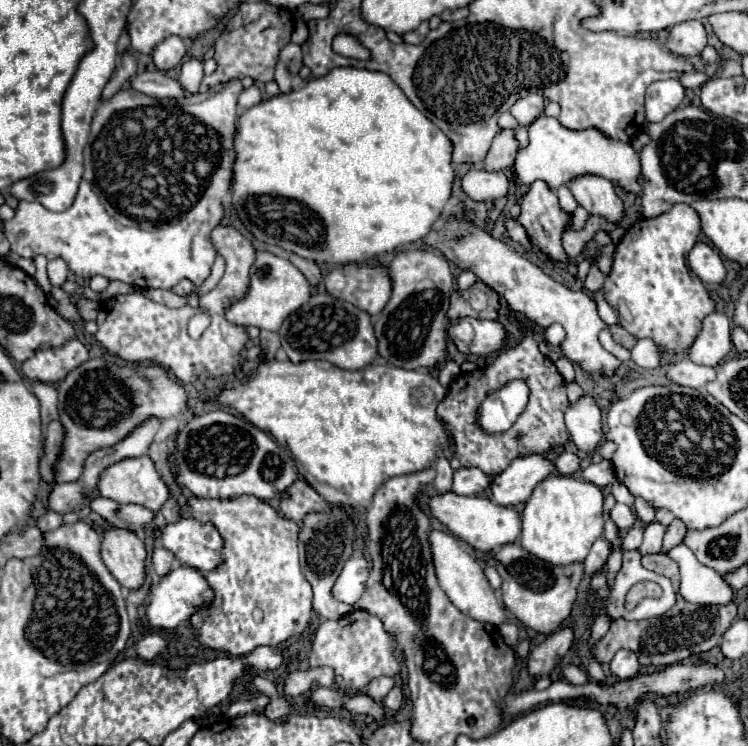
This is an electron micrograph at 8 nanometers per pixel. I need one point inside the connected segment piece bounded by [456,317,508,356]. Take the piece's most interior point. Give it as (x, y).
(488, 334)

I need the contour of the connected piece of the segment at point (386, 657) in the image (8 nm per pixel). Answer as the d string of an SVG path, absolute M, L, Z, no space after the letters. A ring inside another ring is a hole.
M354 610L340 620L326 620L318 626L312 640L312 650L308 652L308 666L310 668L330 666L336 676L330 688L342 690L344 684L346 688L344 692L356 696L370 684L372 678L396 676L400 672L400 664L392 652L394 652L394 640L384 630L380 620L376 620L376 616L364 610Z

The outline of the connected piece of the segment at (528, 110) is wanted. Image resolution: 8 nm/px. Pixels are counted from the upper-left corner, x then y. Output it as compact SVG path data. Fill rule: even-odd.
M530 94L526 98L520 98L512 108L510 114L516 118L520 126L530 126L538 116L544 112L544 98L540 94Z

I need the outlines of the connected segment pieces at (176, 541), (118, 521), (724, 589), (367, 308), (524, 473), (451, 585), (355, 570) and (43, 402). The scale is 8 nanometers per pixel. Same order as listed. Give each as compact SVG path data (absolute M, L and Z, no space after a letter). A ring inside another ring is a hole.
M182 518L176 524L168 524L162 532L160 544L174 552L182 564L208 574L222 562L222 536L212 522L200 522L196 518Z
M102 496L90 500L90 508L96 514L100 514L102 518L106 518L110 526L130 530L130 532L146 530L146 526L150 526L150 522L154 520L154 512L144 506L118 504L118 502L102 498Z
M678 544L668 556L680 566L680 594L687 601L703 606L724 606L732 602L732 588L712 568L704 568L688 546Z
M344 264L334 268L324 278L324 284L328 294L354 304L370 316L380 314L388 302L388 296L392 294L392 284L388 280L386 268L382 266Z
M526 456L514 460L502 474L492 478L490 500L498 506L516 506L530 498L534 486L542 482L554 464L544 456Z
M432 530L430 532L430 544L432 544L432 556L434 556L434 568L436 568L436 576L440 582L440 588L446 592L446 596L450 598L450 602L466 616L478 620L478 622L486 622L492 626L500 626L502 622L508 620L506 608L504 604L498 600L496 592L490 588L488 580L484 578L484 572L480 568L480 564L476 562L476 558L472 558L462 546L460 542L442 530Z
M364 556L358 558L350 558L342 572L338 574L334 586L332 586L332 596L338 602L346 602L346 604L354 604L360 600L362 592L364 592L364 584L368 580L368 562Z
M34 382L34 394L40 400L40 408L42 408L42 424L46 426L50 420L58 418L58 392L52 384L44 384L44 382Z

